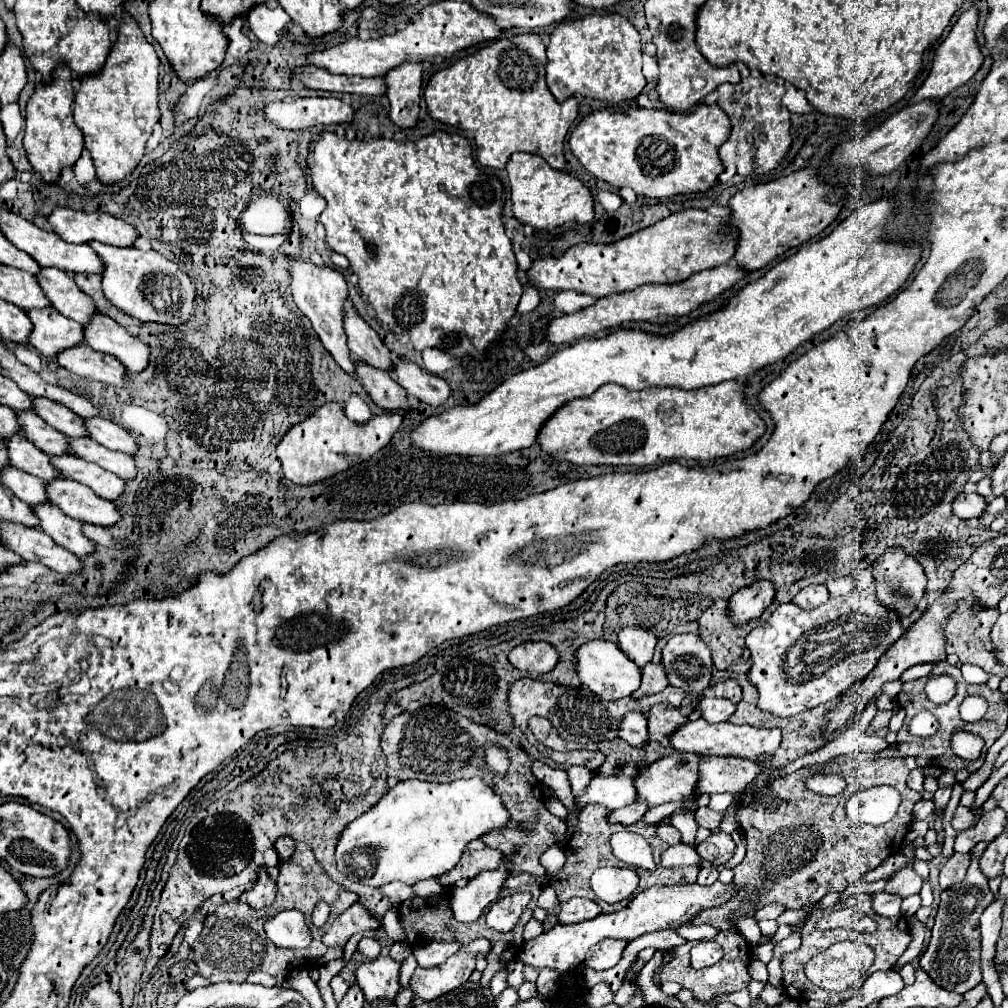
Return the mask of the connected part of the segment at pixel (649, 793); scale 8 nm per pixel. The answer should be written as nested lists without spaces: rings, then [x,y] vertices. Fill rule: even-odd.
[[[672,753],[668,757],[658,759],[656,763],[644,767],[642,771],[638,771],[638,775],[634,777],[638,801],[644,801],[648,807],[656,807],[656,805],[662,805],[668,801],[696,799],[694,787],[696,787],[696,779],[698,779],[698,761],[700,761],[700,757],[694,753]]]

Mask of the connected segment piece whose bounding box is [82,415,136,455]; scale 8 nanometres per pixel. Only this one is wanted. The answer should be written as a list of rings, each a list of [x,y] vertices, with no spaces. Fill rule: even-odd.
[[[96,415],[96,417],[90,417],[90,419],[82,419],[84,421],[84,427],[88,429],[88,437],[94,439],[96,443],[108,447],[108,449],[114,449],[114,451],[122,451],[122,453],[128,453],[132,455],[136,451],[136,439],[124,431],[120,425]]]

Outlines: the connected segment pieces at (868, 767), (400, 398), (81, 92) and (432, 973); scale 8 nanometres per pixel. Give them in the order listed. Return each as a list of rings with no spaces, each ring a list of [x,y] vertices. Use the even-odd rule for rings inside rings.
[[[858,752],[840,757],[832,771],[842,775],[846,789],[834,797],[818,795],[806,787],[807,776],[822,768],[821,764],[809,765],[792,775],[776,779],[765,794],[757,797],[756,805],[750,803],[740,809],[740,825],[748,841],[744,861],[734,867],[732,885],[740,889],[732,901],[726,901],[722,907],[702,911],[694,923],[708,923],[716,929],[732,929],[738,919],[752,917],[756,909],[768,903],[782,903],[786,909],[802,909],[820,901],[826,893],[844,891],[848,883],[858,883],[864,873],[876,869],[888,855],[900,851],[912,823],[912,807],[922,799],[918,791],[906,787],[910,769],[906,769],[902,759],[871,757]],[[878,785],[890,785],[902,793],[900,813],[896,813],[888,825],[854,825],[848,819],[848,799],[855,793]],[[774,795],[780,799],[776,807],[771,800]]]
[[[354,361],[356,365],[356,377],[362,381],[364,389],[372,397],[372,401],[384,409],[396,411],[410,407],[406,391],[390,377],[384,369],[372,369],[370,365],[364,365],[364,361]]]
[[[122,11],[118,37],[106,57],[106,63],[100,71],[82,77],[80,87],[74,97],[74,121],[84,133],[84,147],[90,151],[96,175],[102,183],[118,183],[122,181],[142,159],[146,141],[152,133],[152,125],[160,119],[158,111],[158,55],[144,37],[140,25],[130,17],[128,11]]]
[[[456,953],[434,969],[416,967],[410,979],[410,989],[414,991],[416,997],[424,1001],[434,1001],[436,997],[442,997],[444,993],[450,993],[452,989],[468,981],[472,971],[474,971],[474,955]]]

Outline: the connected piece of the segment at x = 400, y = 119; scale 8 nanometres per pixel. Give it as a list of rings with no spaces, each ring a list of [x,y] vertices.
[[[398,65],[384,75],[384,83],[388,83],[386,97],[390,101],[390,119],[398,127],[414,127],[420,111],[418,105],[422,87],[422,65]]]

